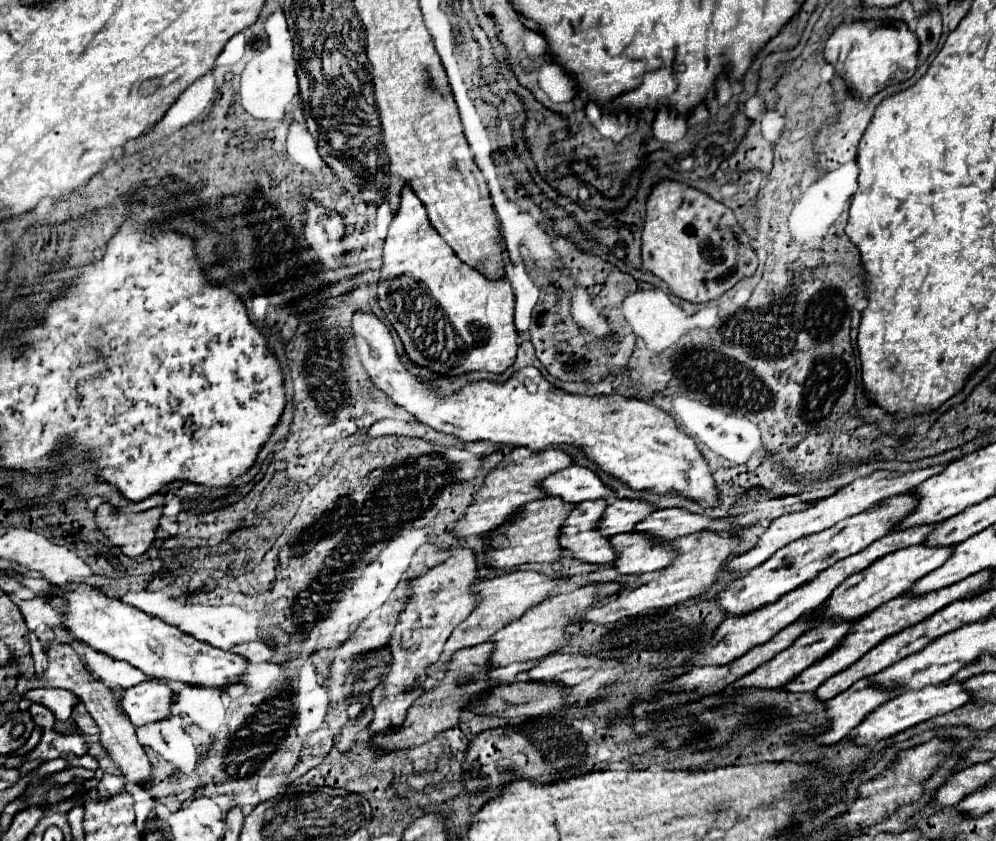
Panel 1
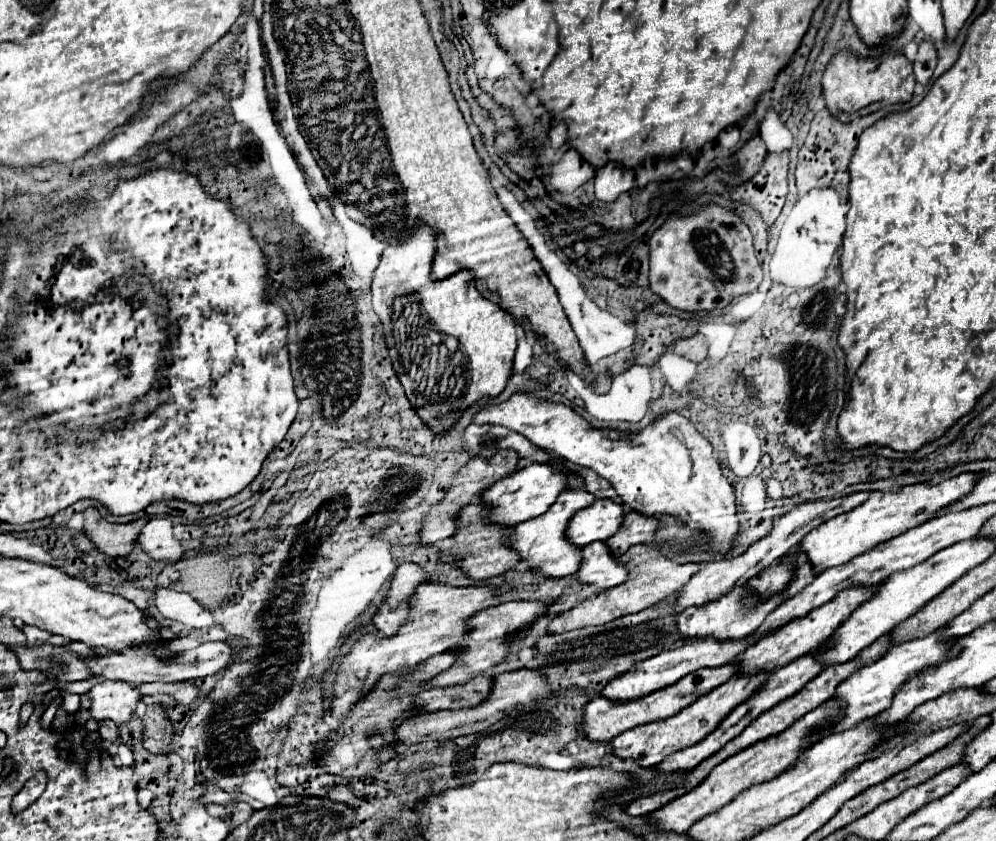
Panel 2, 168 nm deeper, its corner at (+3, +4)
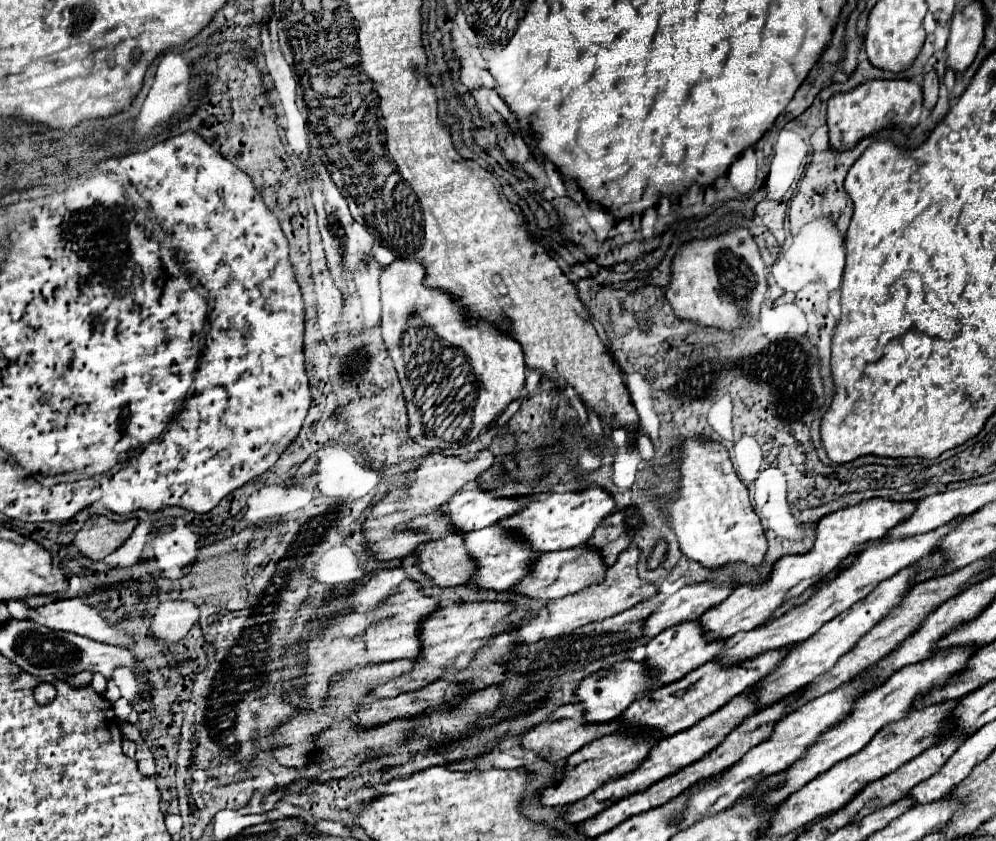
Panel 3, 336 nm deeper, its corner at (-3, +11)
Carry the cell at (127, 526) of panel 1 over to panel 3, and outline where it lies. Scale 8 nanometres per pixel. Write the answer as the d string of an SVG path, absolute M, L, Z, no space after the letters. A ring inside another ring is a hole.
M91 516L81 532L77 532L73 544L79 548L79 552L91 560L103 560L107 554L115 552L127 536L135 530L137 520L127 522L111 522L105 516Z

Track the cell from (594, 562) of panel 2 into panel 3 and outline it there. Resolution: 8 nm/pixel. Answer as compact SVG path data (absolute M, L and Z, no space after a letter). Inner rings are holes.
M579 546L579 548L563 550L563 552L547 552L547 554L535 556L533 568L515 586L511 586L509 592L515 592L527 598L539 598L539 600L559 598L559 596L577 592L579 588L583 588L583 584L587 584L587 580L599 580L599 576L603 576L605 570L607 566L603 564L601 556L597 556L593 548Z

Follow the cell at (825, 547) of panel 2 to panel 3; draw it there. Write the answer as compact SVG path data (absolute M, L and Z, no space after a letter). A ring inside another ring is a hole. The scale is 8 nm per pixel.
M873 498L873 500L863 500L861 504L855 504L855 506L849 506L849 508L843 508L839 512L825 516L817 524L817 540L809 554L783 556L775 564L773 576L767 582L763 582L759 586L735 588L729 598L715 604L699 618L705 638L709 642L725 640L741 630L753 630L753 628L761 626L775 612L775 608L779 608L779 604L783 604L791 596L799 596L799 592L803 592L811 584L823 580L841 560L845 560L849 556L849 552L853 548L857 548L865 542L881 540L883 536L887 536L887 532L891 528L895 528L895 524L905 520L907 514L911 514L911 510L915 510L915 502L891 502L891 500L883 500L883 498Z

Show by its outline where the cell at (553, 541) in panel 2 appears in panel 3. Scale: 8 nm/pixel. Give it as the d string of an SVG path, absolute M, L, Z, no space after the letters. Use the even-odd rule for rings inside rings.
M497 524L483 528L479 532L469 532L465 536L465 548L467 556L471 556L471 560L475 562L475 572L467 580L467 586L473 586L477 590L503 592L511 588L517 580L521 580L529 572L531 558L535 556L535 552L527 544L521 544L521 540L517 540L511 534L503 534Z

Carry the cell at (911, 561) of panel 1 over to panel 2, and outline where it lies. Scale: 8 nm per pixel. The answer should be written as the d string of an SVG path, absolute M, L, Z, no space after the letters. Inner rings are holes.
M871 585L871 587L847 587L843 589L841 593L837 593L831 601L827 601L825 605L821 607L815 607L813 611L809 611L809 615L805 617L799 617L799 619L793 619L789 621L785 627L777 629L775 633L769 633L767 637L759 639L753 647L749 647L749 651L741 653L741 663L745 663L745 667L741 667L739 673L755 673L755 671L775 671L787 663L791 663L793 659L813 651L815 647L823 645L831 635L833 631L837 631L837 627L861 605L865 603L867 599L871 599L875 595L875 591L879 589L881 585Z

